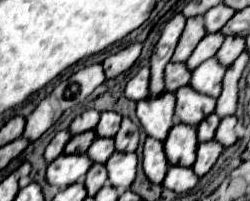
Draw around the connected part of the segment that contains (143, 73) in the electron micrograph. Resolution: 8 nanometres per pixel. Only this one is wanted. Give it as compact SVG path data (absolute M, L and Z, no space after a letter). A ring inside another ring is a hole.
M140 68L124 86L124 96L130 100L142 100L148 98L148 78L150 78L150 70L148 68Z

